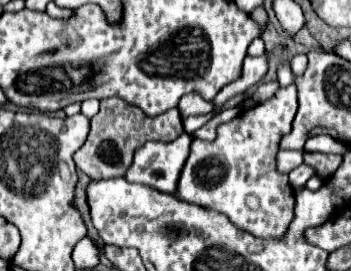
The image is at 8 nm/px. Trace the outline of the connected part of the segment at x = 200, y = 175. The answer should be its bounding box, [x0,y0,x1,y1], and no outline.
[176,84,298,240]

